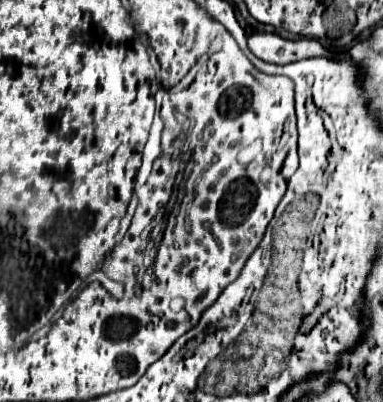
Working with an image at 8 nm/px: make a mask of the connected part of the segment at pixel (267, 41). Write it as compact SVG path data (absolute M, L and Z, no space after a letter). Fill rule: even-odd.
M255 33L249 37L249 49L253 55L267 63L275 65L287 65L293 61L309 59L309 57L333 57L331 51L321 47L319 41L315 39L283 39L277 33Z

